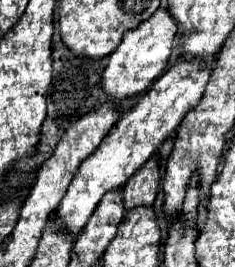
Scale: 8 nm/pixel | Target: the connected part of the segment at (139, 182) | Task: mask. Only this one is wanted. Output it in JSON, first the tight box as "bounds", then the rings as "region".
{"bounds":[123,154,161,210],"region":[[[155,154],[123,186],[125,210],[137,208],[137,206],[153,206],[153,200],[159,192],[159,178],[161,178],[159,176],[159,156]]]}

